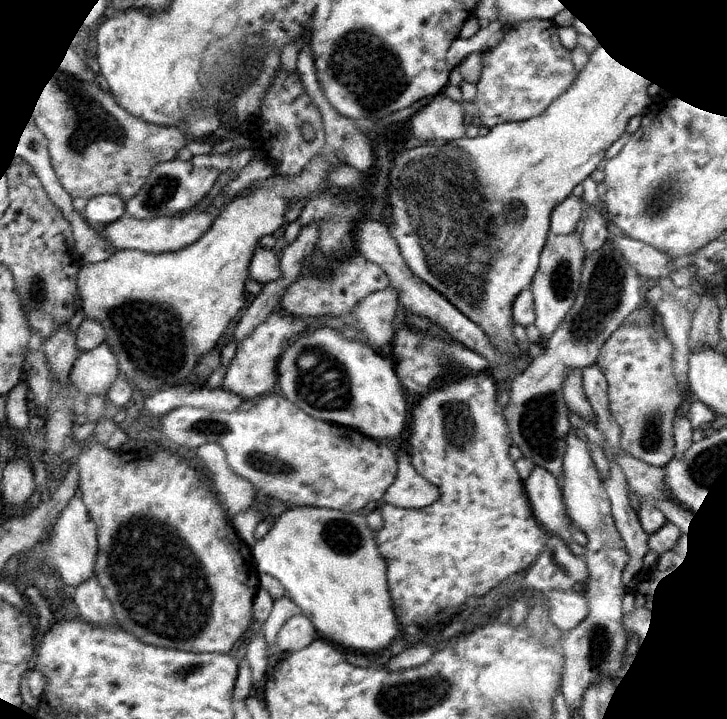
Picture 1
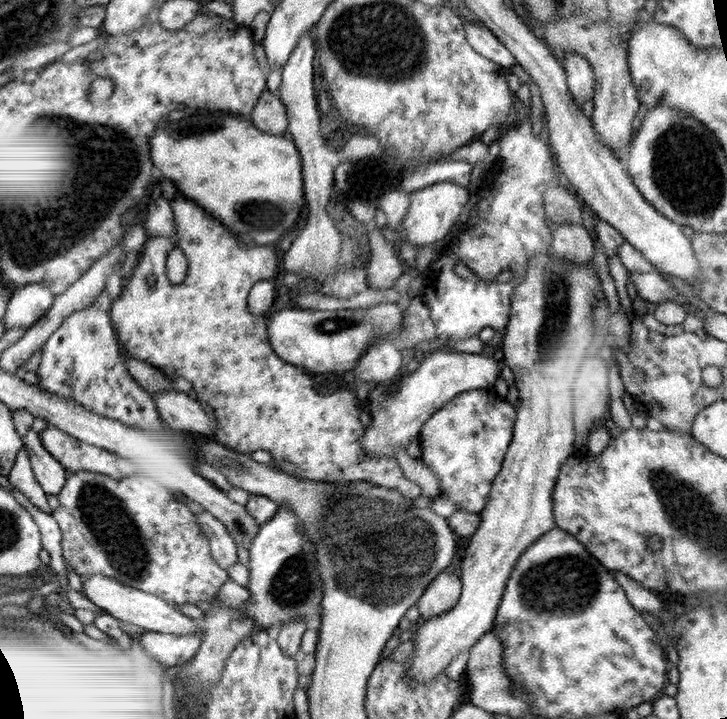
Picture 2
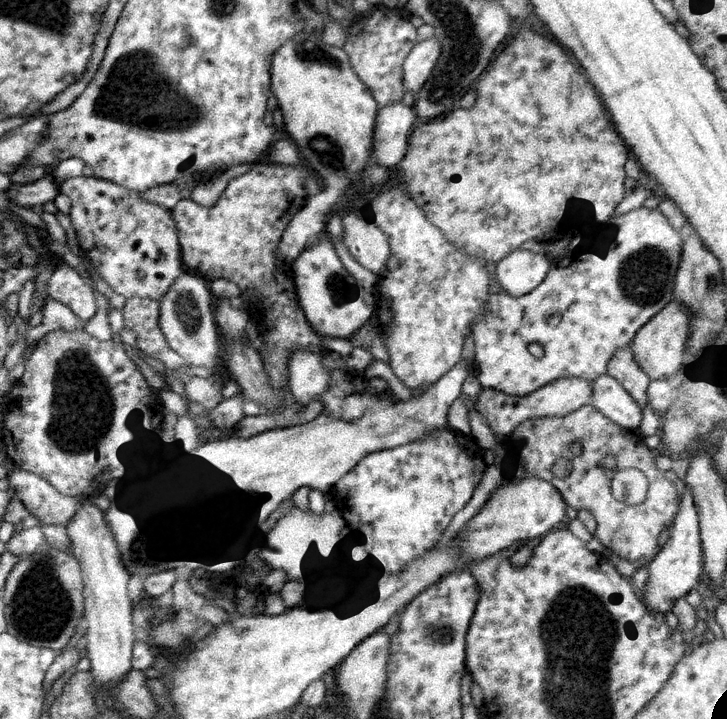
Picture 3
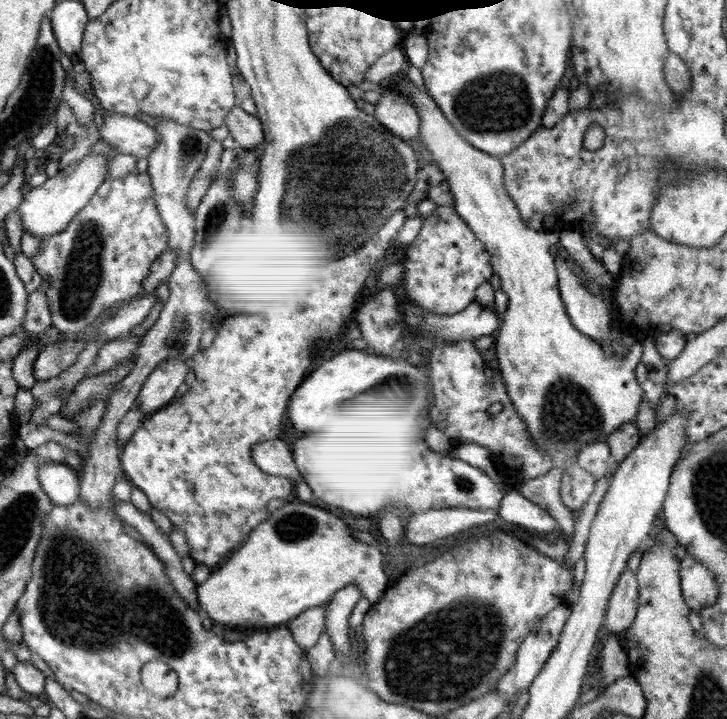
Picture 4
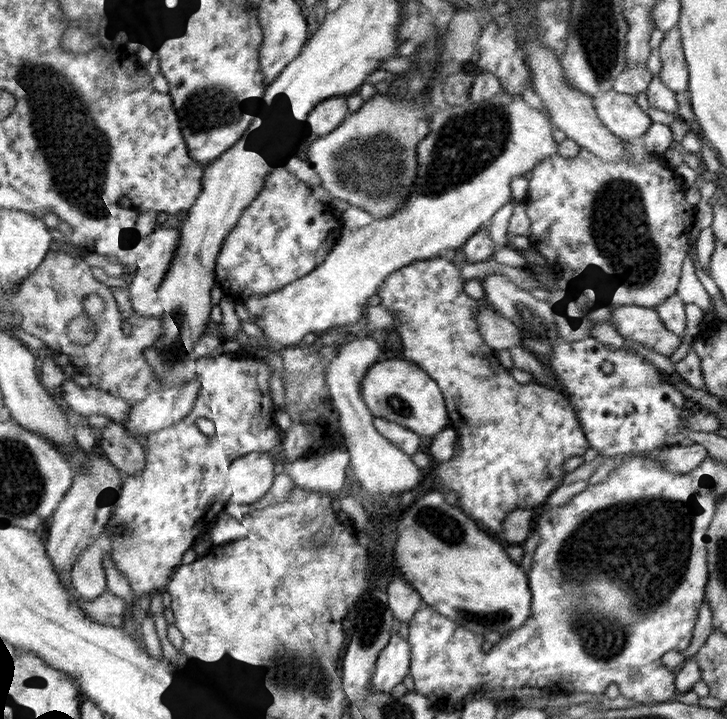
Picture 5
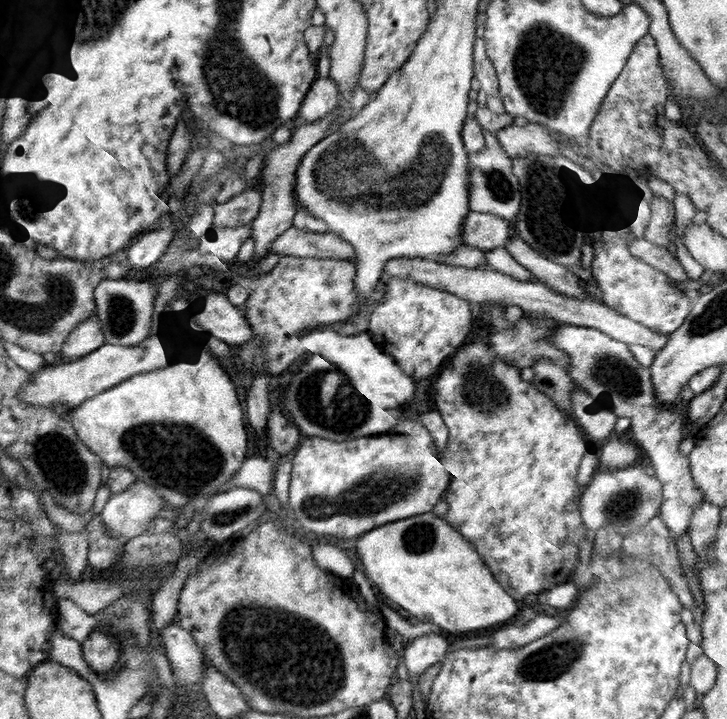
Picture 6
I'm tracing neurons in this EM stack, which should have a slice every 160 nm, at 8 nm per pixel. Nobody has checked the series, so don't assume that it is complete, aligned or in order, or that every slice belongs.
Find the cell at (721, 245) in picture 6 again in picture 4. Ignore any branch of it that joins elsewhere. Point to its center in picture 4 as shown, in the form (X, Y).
(46, 211)

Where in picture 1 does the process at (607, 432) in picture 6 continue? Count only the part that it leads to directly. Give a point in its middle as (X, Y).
(542, 490)

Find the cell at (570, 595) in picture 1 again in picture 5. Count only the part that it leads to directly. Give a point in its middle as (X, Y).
(681, 460)

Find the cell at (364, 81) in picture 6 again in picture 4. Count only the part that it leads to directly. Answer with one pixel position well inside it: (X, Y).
(349, 25)

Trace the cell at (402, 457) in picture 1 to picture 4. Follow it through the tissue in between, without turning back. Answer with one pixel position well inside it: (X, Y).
(272, 458)

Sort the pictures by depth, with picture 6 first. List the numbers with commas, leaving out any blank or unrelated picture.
6, 1, 4, 2, 5, 3

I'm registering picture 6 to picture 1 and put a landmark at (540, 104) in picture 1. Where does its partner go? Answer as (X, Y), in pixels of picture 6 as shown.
(403, 37)

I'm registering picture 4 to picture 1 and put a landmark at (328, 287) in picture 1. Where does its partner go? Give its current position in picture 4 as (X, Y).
(426, 310)

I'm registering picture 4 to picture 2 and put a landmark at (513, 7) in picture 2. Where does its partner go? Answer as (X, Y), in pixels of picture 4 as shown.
(585, 661)

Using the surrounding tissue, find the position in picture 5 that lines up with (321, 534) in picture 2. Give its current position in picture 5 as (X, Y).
(430, 198)

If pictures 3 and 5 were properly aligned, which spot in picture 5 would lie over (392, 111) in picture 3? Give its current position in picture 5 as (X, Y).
(407, 595)

